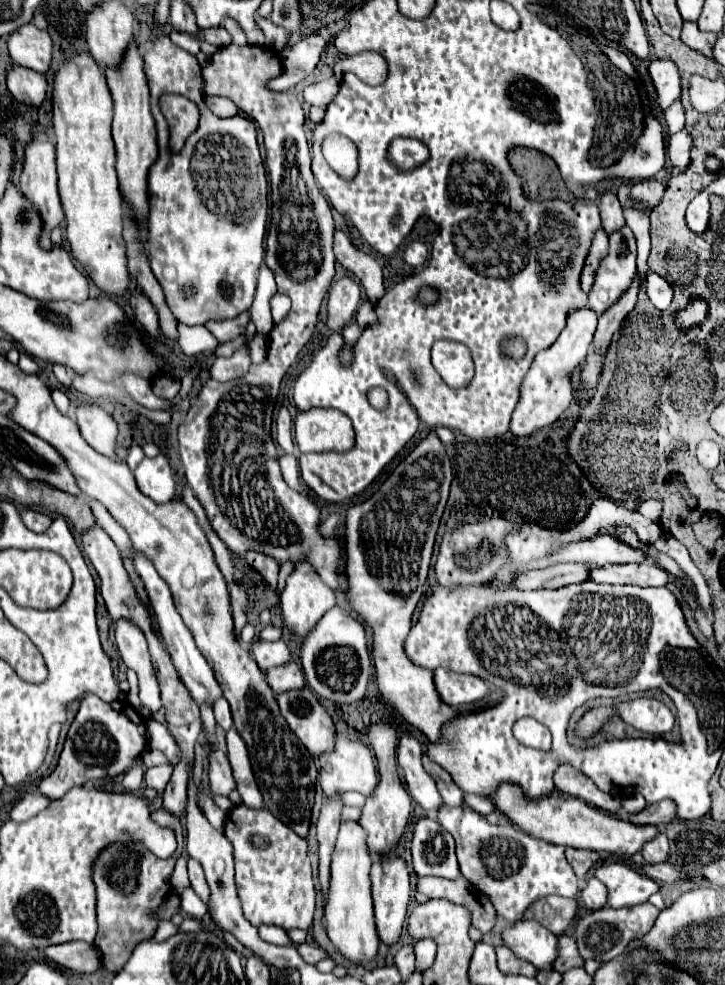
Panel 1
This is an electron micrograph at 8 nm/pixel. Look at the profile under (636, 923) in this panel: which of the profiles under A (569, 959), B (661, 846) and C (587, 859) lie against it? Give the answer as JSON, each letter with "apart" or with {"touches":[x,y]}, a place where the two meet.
{"A":{"touches":[577,948]},"B":"apart","C":"apart"}

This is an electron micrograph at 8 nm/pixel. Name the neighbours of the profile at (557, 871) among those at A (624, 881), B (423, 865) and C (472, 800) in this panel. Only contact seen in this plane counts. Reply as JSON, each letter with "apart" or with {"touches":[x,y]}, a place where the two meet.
{"A":"apart","B":{"touches":[454,842]},"C":{"touches":[474,809]}}

